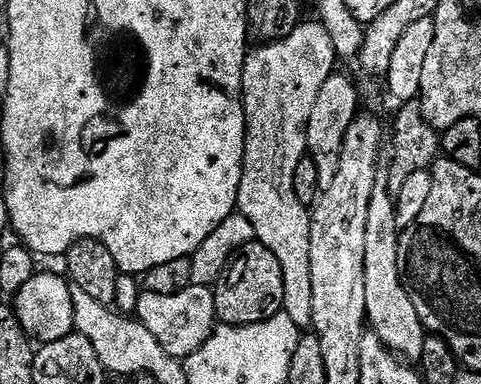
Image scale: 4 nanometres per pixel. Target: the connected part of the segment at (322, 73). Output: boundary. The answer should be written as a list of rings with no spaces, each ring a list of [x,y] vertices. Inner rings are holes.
[[[302,22],[291,34],[287,34],[287,38],[277,40],[273,44],[262,44],[254,49],[254,52],[252,49],[246,55],[243,66],[241,98],[245,106],[245,163],[243,164],[239,194],[237,195],[237,208],[240,215],[245,216],[247,222],[251,222],[256,243],[267,246],[267,250],[271,250],[271,254],[275,254],[275,258],[279,258],[279,266],[283,266],[283,294],[285,295],[283,311],[289,315],[291,322],[295,322],[298,328],[305,330],[313,323],[313,311],[311,310],[311,226],[309,225],[311,212],[306,205],[299,202],[299,198],[295,194],[295,169],[299,167],[299,162],[306,159],[307,156],[305,127],[311,118],[311,109],[315,107],[315,98],[319,98],[319,90],[323,90],[323,82],[327,82],[327,78],[334,75],[333,63],[338,63],[339,57],[335,46],[331,46],[331,34],[327,34],[325,25],[320,22],[314,22],[314,24]]]

